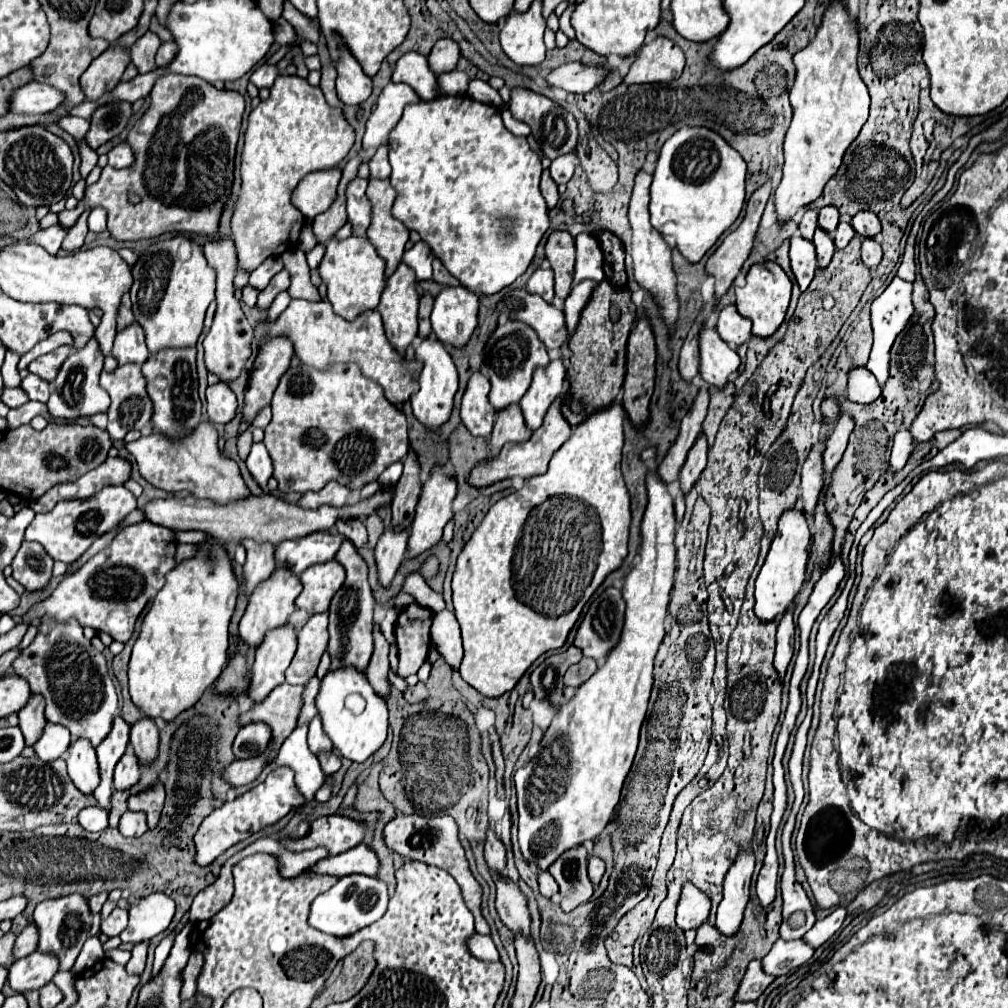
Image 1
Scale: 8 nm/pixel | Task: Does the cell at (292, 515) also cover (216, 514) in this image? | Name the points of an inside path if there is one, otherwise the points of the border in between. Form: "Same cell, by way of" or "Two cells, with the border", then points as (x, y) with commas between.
Same cell, by way of (254, 518)

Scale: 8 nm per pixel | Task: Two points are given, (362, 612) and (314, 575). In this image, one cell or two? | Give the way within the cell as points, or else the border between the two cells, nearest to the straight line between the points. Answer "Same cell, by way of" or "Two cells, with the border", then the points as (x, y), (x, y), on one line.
Two cells, with the border (328, 612), (333, 596), (335, 596), (335, 594), (341, 589), (341, 586), (343, 586), (343, 584), (345, 583), (346, 578), (345, 569), (335, 559)

